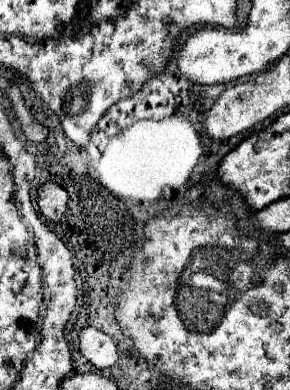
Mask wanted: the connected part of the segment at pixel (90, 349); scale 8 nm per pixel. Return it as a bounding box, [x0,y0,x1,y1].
[80,327,118,369]

